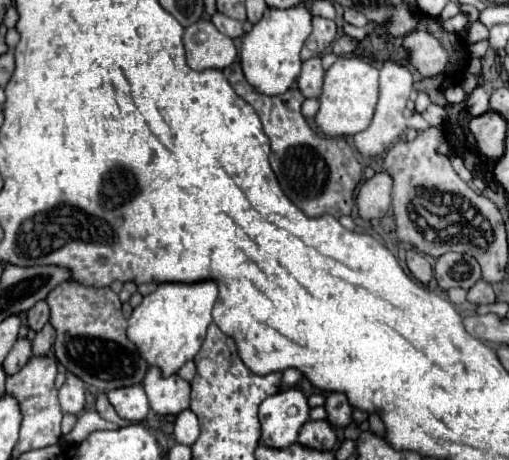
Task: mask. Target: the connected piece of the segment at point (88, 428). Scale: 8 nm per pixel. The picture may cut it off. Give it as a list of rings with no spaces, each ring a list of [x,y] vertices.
[[[85,411],[77,417],[77,425],[75,429],[63,437],[65,443],[81,443],[89,433],[97,431],[97,429],[119,429],[117,423],[111,423],[111,421],[105,421],[97,411]]]

